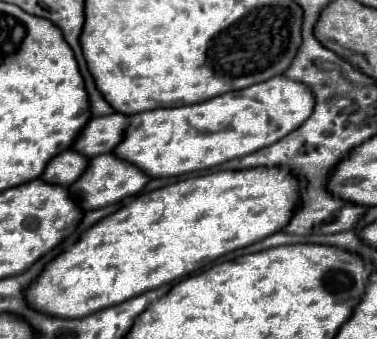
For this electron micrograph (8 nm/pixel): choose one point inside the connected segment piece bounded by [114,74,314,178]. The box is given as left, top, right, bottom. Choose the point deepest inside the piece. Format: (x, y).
(169, 141)

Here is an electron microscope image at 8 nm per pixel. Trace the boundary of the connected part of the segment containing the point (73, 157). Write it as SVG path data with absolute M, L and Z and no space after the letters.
M66 150L58 154L58 158L50 160L50 166L46 166L42 180L50 184L70 186L74 180L78 180L78 174L82 174L82 168L88 166L88 158L78 154L76 150Z

